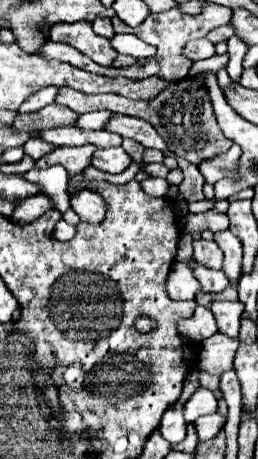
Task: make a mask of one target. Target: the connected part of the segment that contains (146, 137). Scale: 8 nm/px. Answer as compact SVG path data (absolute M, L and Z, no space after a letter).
M113 115L105 129L111 131L111 133L119 133L121 137L135 139L145 147L153 147L153 149L159 149L159 151L167 149L161 135L145 119L137 119L137 117L129 117L129 115Z

